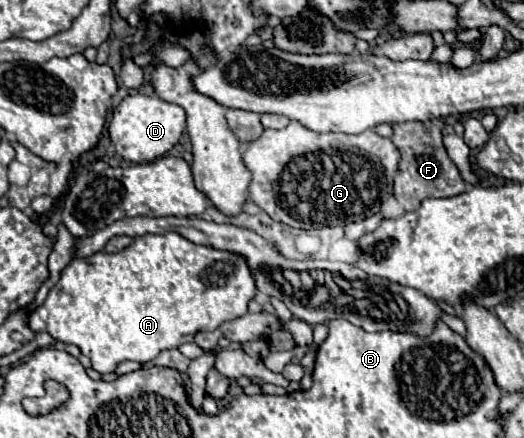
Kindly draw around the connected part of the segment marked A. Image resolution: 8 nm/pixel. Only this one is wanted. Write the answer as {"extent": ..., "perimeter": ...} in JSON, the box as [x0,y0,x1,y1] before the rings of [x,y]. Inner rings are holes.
{"extent":[28,232,256,374],"perimeter":[[[166,232],[166,234],[144,234],[144,236],[138,236],[134,238],[134,242],[116,252],[116,254],[108,254],[108,252],[96,252],[92,256],[86,256],[86,258],[72,258],[70,264],[62,270],[62,276],[58,280],[56,286],[52,286],[46,302],[34,310],[30,316],[28,316],[28,326],[30,330],[34,332],[48,332],[54,340],[58,342],[64,342],[64,344],[76,344],[82,354],[86,358],[90,358],[92,362],[92,368],[100,374],[106,374],[106,372],[114,372],[118,364],[126,362],[126,360],[134,360],[134,362],[150,362],[154,360],[162,350],[168,350],[168,348],[178,348],[184,340],[192,340],[194,334],[198,332],[212,332],[216,330],[222,322],[228,322],[232,318],[240,318],[246,314],[248,310],[248,302],[254,298],[254,292],[256,292],[256,286],[254,286],[254,278],[248,270],[248,264],[244,262],[244,258],[240,258],[238,254],[228,254],[228,252],[222,252],[222,250],[216,250],[216,248],[208,248],[208,246],[196,246],[192,242],[188,242],[186,238],[180,238],[180,234],[176,232]]]}

